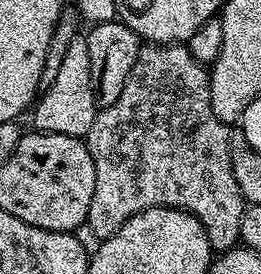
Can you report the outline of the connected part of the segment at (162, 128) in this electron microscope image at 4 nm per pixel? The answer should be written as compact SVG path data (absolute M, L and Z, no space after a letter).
M144 45L129 72L129 80L125 80L125 88L121 88L121 96L96 113L85 141L95 169L93 200L85 224L101 240L113 236L129 216L137 216L145 208L168 206L197 216L209 236L212 251L226 252L240 241L245 199L233 176L231 130L213 112L208 67L193 60L186 45Z

